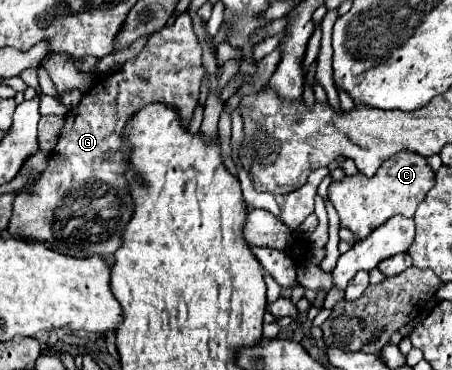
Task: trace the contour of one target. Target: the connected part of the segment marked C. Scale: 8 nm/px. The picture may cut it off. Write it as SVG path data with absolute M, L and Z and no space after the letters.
M404 149L402 153L390 157L372 177L356 173L352 177L344 177L342 181L332 181L328 187L328 197L338 211L340 225L348 227L356 235L356 239L362 241L376 227L380 227L394 215L414 217L416 207L426 197L432 185L434 185L434 171L428 167L426 157Z

